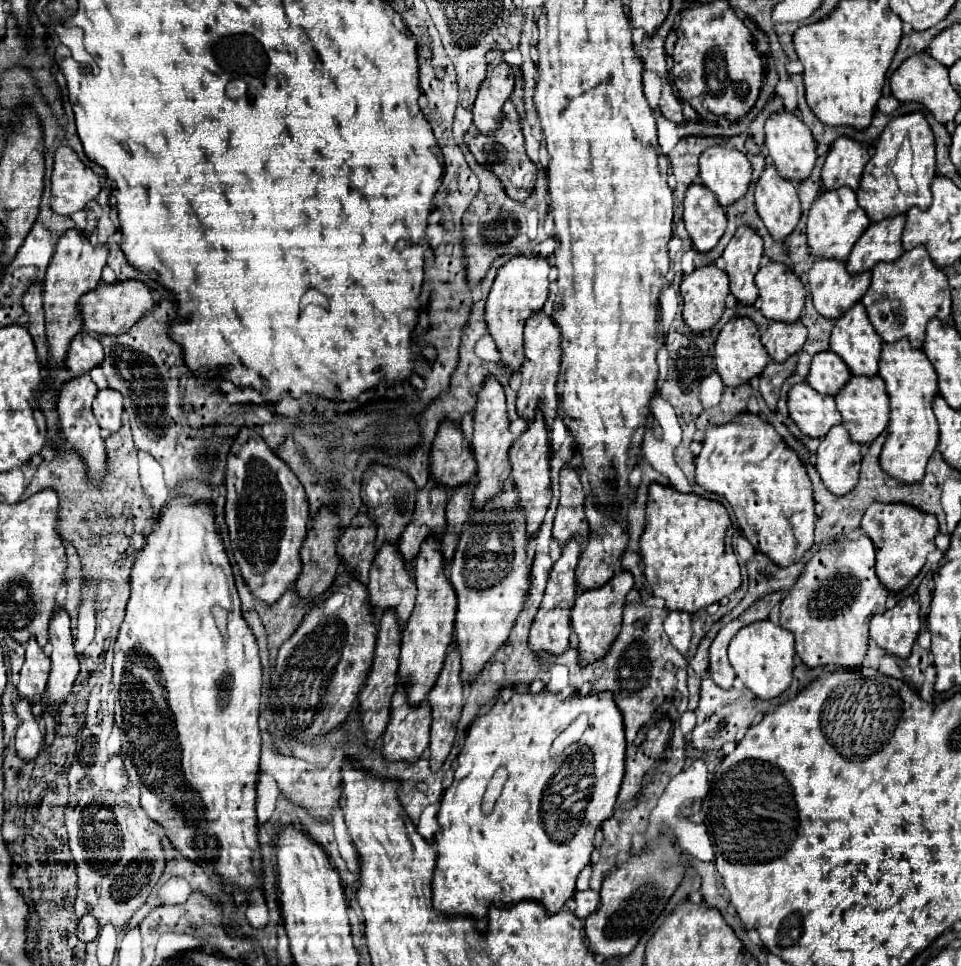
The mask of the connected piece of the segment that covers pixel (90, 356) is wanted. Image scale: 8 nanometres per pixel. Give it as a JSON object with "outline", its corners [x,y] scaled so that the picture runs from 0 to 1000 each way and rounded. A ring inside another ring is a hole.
{"outline":[[[83,343],[79,347],[79,351],[75,351],[75,357],[73,357],[73,363],[71,363],[69,380],[73,384],[73,390],[87,388],[94,382],[102,380],[106,374],[108,374],[106,355],[100,349]]]}

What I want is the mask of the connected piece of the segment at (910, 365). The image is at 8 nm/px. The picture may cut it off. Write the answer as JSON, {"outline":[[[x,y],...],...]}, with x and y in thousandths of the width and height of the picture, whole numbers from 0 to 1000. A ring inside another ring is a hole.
{"outline":[[[937,351],[934,355],[920,355],[916,390],[922,396],[928,423],[924,452],[916,469],[918,488],[939,502],[957,500],[961,496],[966,475],[974,467],[978,454],[976,436],[970,425],[970,415],[978,409],[974,382],[964,372],[961,363],[951,361],[945,351]]]}

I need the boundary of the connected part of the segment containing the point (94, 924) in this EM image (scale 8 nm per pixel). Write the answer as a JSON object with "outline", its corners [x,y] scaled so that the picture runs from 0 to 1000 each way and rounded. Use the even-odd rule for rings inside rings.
{"outline":[[[87,947],[81,955],[81,972],[92,976],[92,974],[98,974],[100,968],[102,968],[102,953],[96,949],[96,947]]]}

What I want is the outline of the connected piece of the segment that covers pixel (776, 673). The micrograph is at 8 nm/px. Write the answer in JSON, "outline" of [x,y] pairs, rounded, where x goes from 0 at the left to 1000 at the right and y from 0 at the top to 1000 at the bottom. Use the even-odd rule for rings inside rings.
{"outline":[[[789,643],[772,653],[760,664],[758,670],[760,686],[766,695],[766,701],[789,722],[789,724],[805,724],[822,711],[824,705],[824,688],[826,688],[826,657],[814,651],[803,643]]]}

